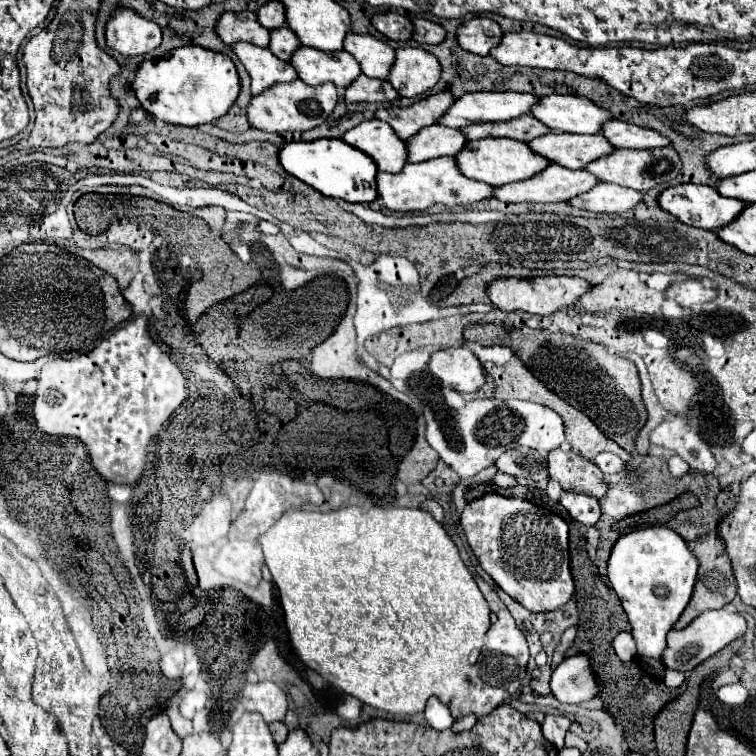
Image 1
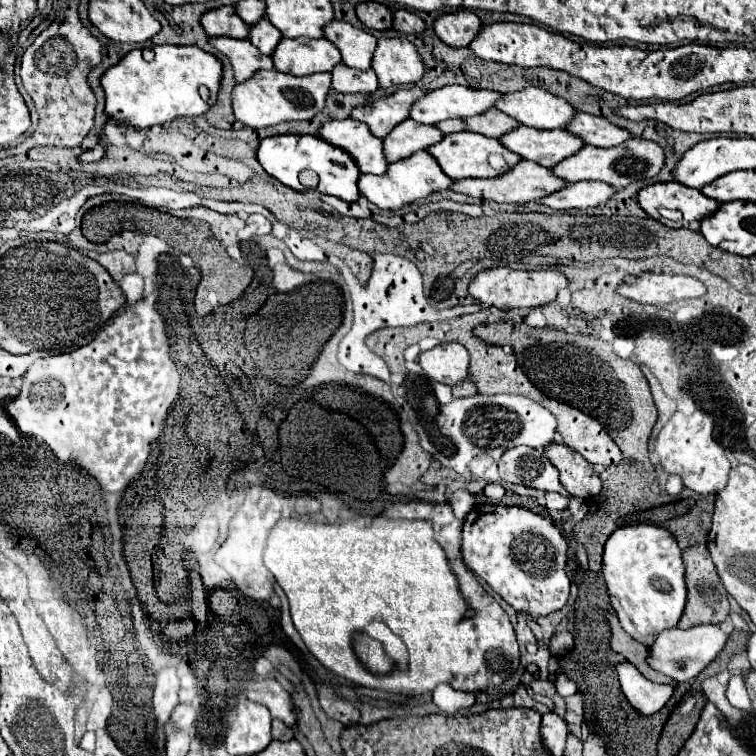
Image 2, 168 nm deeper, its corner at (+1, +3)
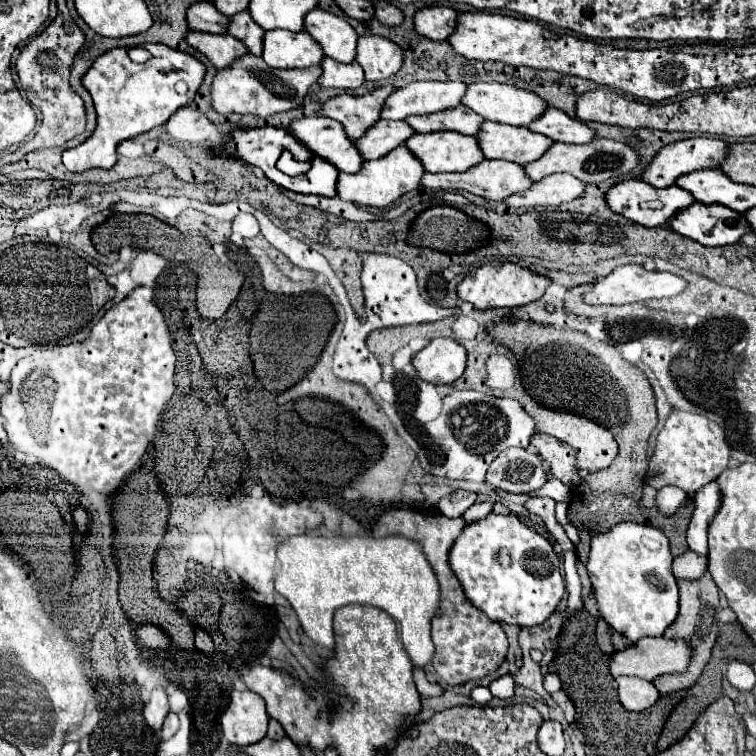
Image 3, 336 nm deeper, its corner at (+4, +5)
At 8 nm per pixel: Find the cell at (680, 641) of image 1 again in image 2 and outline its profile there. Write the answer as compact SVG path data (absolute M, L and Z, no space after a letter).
M717 623L695 625L695 627L689 627L689 629L671 627L671 629L665 629L657 635L653 647L649 649L647 663L655 671L659 671L659 673L663 673L663 675L667 675L667 677L671 677L679 683L685 683L685 681L697 677L719 655L719 651L723 649L727 637L729 635L723 629L723 625L717 625Z

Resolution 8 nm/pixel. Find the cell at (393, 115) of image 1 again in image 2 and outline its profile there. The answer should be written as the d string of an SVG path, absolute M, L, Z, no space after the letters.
M421 87L399 89L389 97L381 97L381 99L367 103L367 105L355 107L353 119L367 123L371 127L371 133L379 135L383 139L393 131L395 125L409 119L411 107L423 95L427 95L427 89L421 89Z

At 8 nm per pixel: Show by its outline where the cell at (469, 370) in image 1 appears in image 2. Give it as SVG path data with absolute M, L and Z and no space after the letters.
M441 343L419 355L425 373L439 383L459 385L469 375L469 353L461 343Z

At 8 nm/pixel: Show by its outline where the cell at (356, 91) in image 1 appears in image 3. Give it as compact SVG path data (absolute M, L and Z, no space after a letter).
M330 57L322 59L322 75L318 85L336 89L358 89L364 83L364 71L356 63L338 63Z

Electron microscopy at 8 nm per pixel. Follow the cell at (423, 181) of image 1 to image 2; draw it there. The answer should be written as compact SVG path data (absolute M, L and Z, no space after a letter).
M417 151L407 159L391 163L385 175L361 175L359 191L379 209L401 209L417 199L425 199L435 191L447 191L453 187L453 183L455 181L443 173L433 155L429 155L427 151Z

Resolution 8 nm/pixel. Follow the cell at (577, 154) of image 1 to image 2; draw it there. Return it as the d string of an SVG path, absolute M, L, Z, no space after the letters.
M517 127L511 135L501 137L501 143L523 159L535 161L543 167L555 167L559 161L575 155L575 151L581 151L585 145L579 135L567 129L543 131L531 127Z

